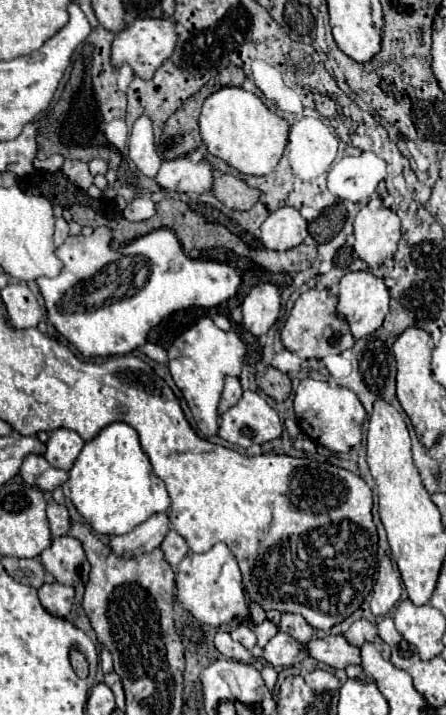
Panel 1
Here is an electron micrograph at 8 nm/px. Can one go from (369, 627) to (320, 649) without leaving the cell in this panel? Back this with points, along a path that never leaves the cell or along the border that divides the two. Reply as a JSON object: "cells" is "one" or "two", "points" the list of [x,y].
{"cells":"two","points":[[345,635],[345,638],[347,638],[347,640],[351,644],[353,644],[353,646],[358,646],[361,649]]}

